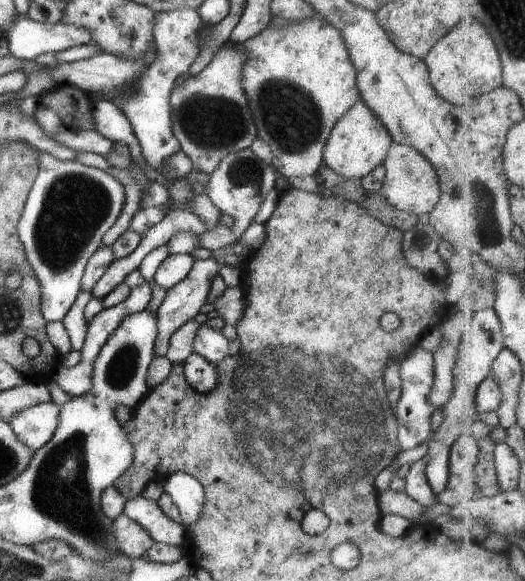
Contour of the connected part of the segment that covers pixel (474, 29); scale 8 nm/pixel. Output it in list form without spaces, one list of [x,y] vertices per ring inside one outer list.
[[[466,17],[464,21],[458,21],[432,44],[423,61],[428,70],[430,85],[445,102],[454,105],[465,101],[472,103],[481,95],[498,90],[503,85],[504,67],[499,48],[491,33],[475,18],[470,21]]]

